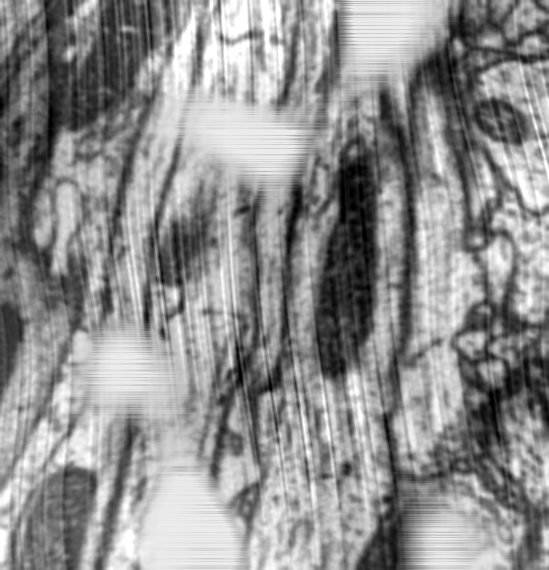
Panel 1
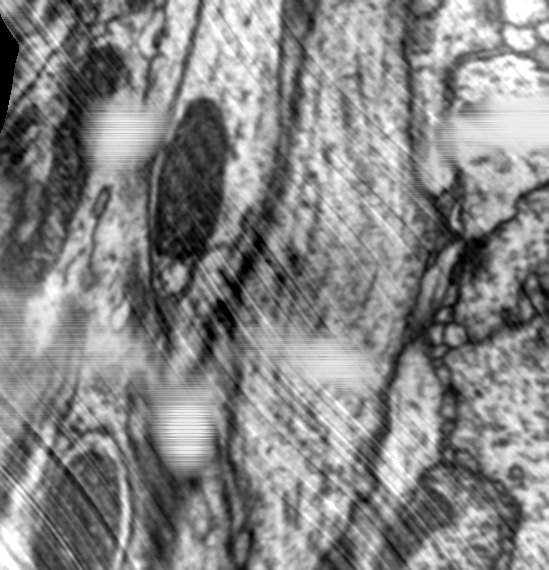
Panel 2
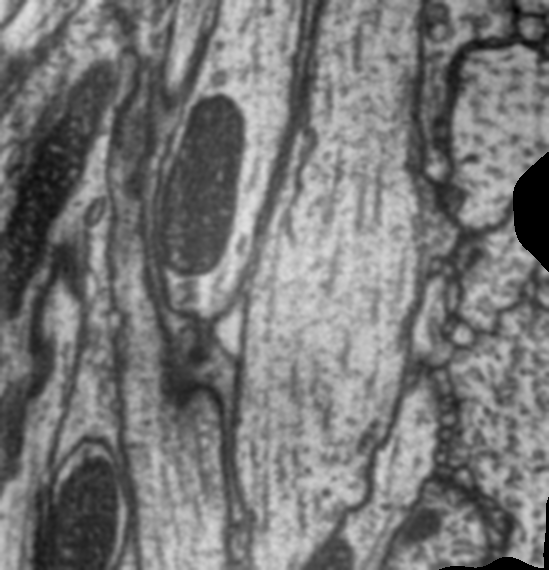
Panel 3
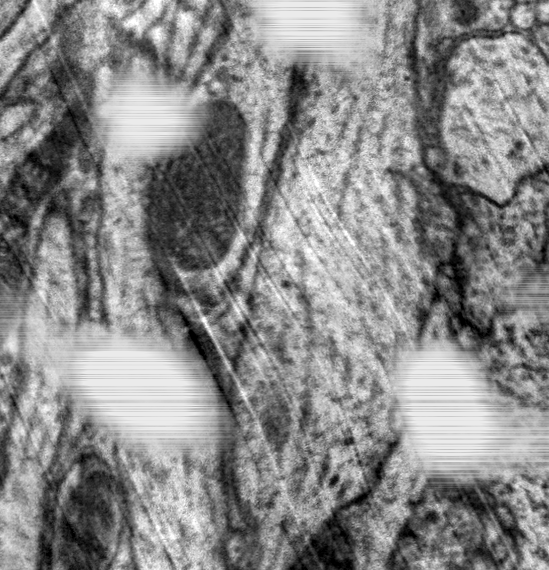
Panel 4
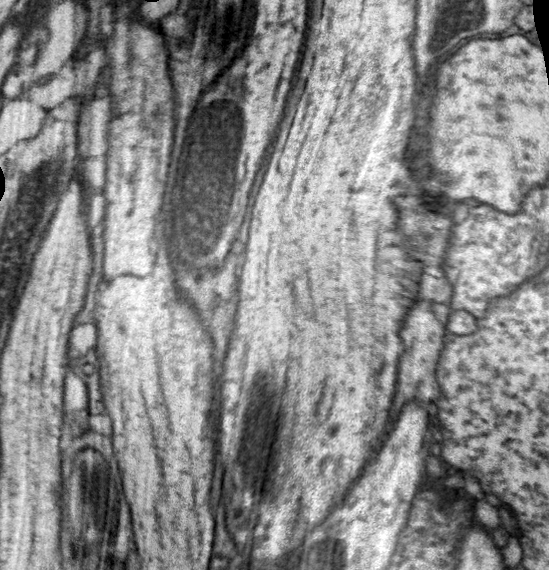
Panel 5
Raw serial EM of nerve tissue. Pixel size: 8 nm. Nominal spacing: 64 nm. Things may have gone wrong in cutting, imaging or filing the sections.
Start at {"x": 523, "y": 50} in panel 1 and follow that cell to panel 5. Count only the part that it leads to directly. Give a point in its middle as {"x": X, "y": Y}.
{"x": 528, "y": 18}

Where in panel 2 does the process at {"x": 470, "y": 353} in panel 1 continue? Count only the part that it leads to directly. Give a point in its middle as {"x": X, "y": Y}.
{"x": 454, "y": 336}

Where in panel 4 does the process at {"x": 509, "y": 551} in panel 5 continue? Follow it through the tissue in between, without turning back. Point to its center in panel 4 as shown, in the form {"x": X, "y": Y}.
{"x": 509, "y": 565}

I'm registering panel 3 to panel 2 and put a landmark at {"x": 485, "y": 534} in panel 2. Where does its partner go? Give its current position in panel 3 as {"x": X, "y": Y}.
{"x": 476, "y": 547}

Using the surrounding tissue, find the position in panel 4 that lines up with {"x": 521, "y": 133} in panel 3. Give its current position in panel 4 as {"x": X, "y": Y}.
{"x": 516, "y": 125}

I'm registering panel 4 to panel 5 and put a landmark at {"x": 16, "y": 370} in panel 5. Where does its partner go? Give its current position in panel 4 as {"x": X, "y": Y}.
{"x": 25, "y": 382}

